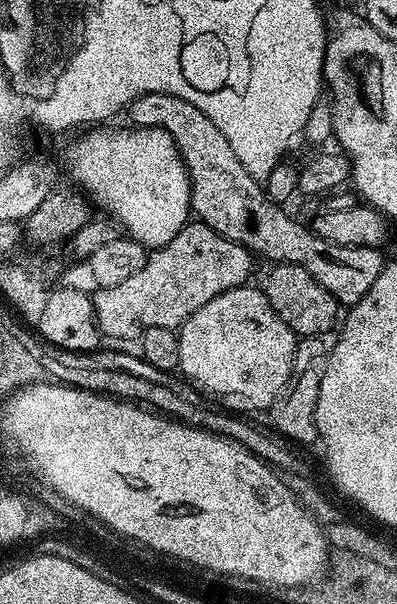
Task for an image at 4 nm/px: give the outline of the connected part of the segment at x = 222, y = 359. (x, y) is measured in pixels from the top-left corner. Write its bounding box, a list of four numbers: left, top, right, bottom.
[178,286,298,409]

